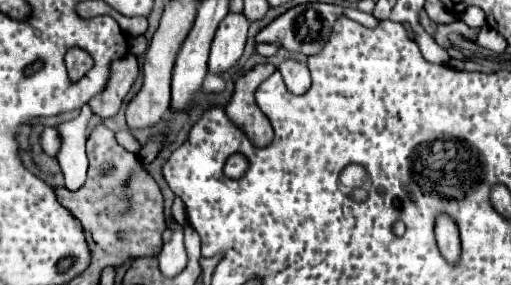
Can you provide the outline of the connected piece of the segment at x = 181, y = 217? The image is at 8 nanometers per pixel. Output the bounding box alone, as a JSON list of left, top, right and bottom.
[171,197,187,224]

